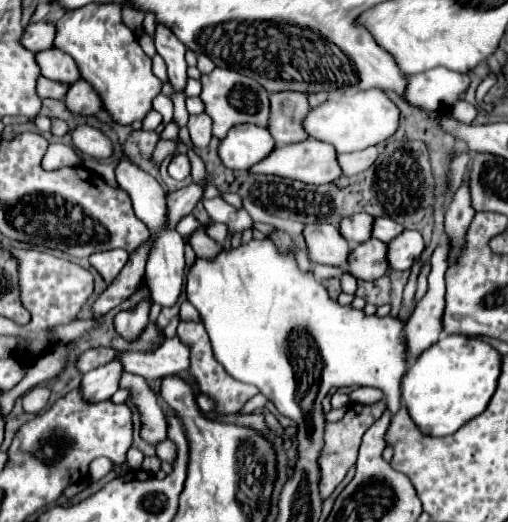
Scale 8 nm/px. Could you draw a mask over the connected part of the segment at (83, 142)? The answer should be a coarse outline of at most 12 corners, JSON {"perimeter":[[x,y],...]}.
{"perimeter":[[94,126],[72,130],[74,148],[92,158],[112,158],[112,140]]}

